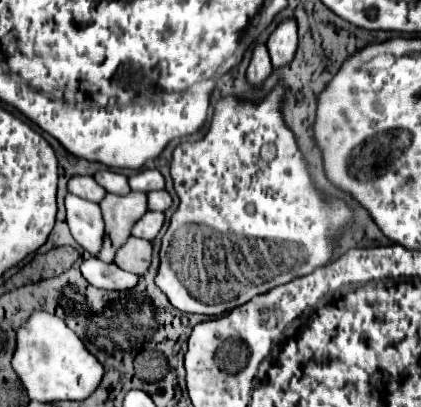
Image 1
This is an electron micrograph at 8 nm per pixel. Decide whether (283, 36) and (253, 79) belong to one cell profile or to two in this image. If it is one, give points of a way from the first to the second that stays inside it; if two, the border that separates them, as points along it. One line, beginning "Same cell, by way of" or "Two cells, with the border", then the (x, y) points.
Two cells, with the border (265, 45), (268, 48), (268, 53), (270, 54), (273, 69)

